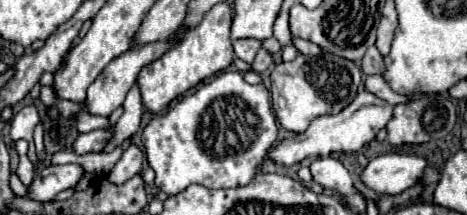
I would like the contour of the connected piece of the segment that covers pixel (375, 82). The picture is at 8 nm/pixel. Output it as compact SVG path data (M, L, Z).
M368 75L366 81L364 81L364 85L366 85L366 89L368 89L370 93L374 93L374 95L378 95L380 99L388 101L390 105L398 105L398 103L406 103L406 101L408 101L408 97L392 91L392 89L388 87L388 83L384 81L382 75Z

